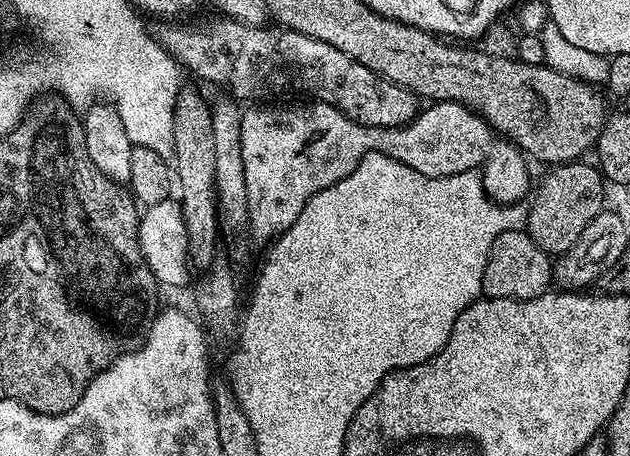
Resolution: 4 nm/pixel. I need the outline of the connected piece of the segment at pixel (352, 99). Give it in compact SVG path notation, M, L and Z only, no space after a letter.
M217 17L211 23L189 27L186 21L174 21L160 34L160 42L187 72L199 75L206 83L230 87L235 100L270 101L273 95L294 90L298 97L327 103L362 127L405 127L418 116L419 96L400 85L382 79L372 69L352 61L348 53L324 45L304 33L289 29L270 31Z

